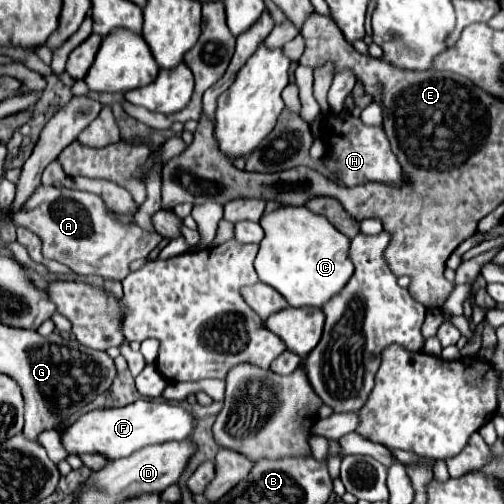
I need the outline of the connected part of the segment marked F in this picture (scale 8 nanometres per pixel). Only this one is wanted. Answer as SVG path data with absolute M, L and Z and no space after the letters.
M136 400L134 404L128 404L124 408L86 412L76 424L72 424L62 432L62 444L68 450L68 454L98 452L108 460L118 460L152 444L188 440L192 438L194 428L196 428L196 416L178 404Z

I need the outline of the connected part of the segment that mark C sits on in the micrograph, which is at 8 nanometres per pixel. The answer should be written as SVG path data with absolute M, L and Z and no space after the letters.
M308 208L274 210L260 220L266 236L260 242L260 252L254 260L260 282L278 290L286 302L294 308L314 306L322 308L332 296L336 296L354 272L348 250L350 240L340 234L326 218L312 214Z

